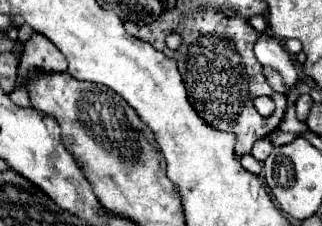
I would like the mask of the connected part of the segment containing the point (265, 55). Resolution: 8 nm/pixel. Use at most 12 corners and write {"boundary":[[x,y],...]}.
{"boundary":[[276,38],[254,46],[262,66],[282,76],[288,95],[298,78],[296,60]]}

